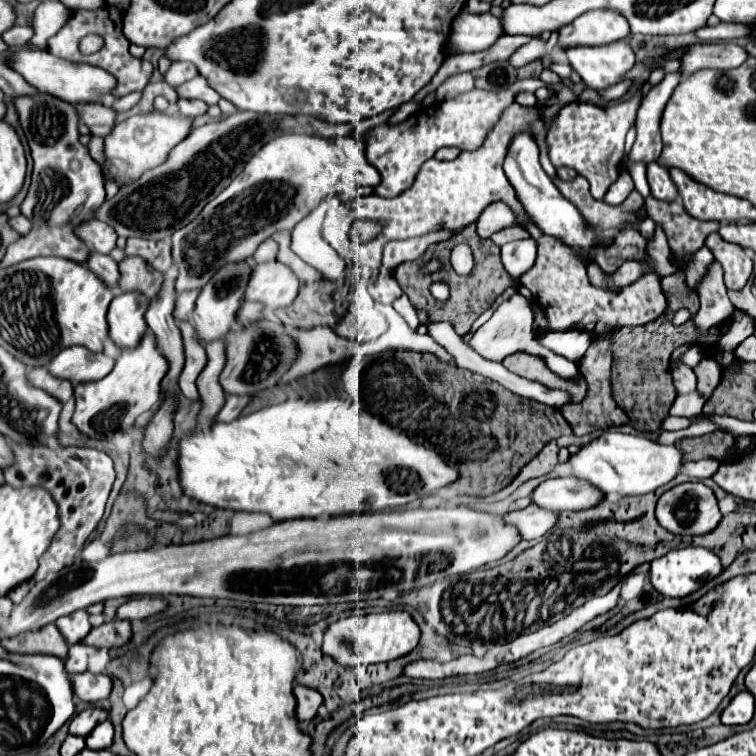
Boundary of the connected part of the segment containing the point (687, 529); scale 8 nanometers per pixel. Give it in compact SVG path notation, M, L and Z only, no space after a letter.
M688 481L662 493L656 503L656 519L666 531L674 535L706 535L708 531L718 527L718 523L722 521L722 511L710 487L706 487L702 481Z

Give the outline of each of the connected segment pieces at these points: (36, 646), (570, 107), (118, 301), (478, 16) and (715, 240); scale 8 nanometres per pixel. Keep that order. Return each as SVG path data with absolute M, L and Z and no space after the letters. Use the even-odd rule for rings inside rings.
M54 623L32 635L20 635L20 639L4 639L2 647L20 655L56 655L60 659L68 655L68 643Z
M640 93L630 101L614 107L598 107L590 103L568 103L564 105L550 123L546 125L546 145L548 157L556 169L572 167L578 175L586 177L594 199L604 199L610 185L618 179L618 169L624 163L624 137L628 127L636 119L640 107Z
M140 291L120 293L112 299L108 309L110 339L116 347L136 347L140 335L148 329L144 321L144 311L148 307L148 297Z
M462 11L452 21L450 47L454 53L486 51L504 35L502 21L492 13Z
M710 233L706 237L706 247L712 251L714 259L724 269L724 283L728 289L742 289L752 275L752 259L744 251L744 247L736 243L724 241L718 233Z

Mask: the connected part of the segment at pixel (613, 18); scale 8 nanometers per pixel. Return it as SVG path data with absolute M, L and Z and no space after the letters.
M588 11L558 29L558 47L608 45L630 33L628 21L616 11Z

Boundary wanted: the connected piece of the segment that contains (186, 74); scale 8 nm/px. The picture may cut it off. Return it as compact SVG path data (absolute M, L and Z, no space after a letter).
M174 61L168 69L168 73L164 75L164 81L172 87L180 87L182 83L194 79L198 75L196 67L192 67L192 63L182 63L182 61Z

